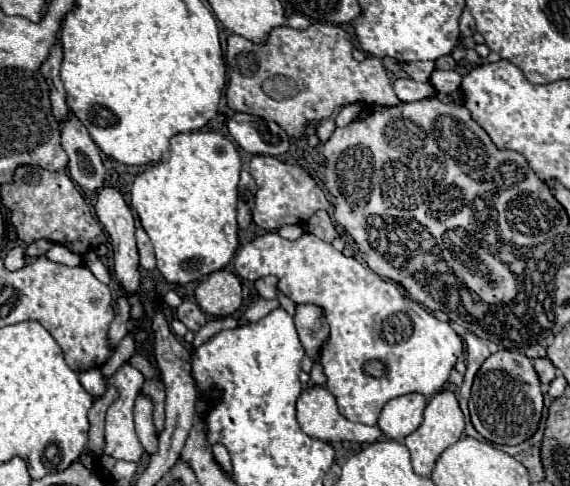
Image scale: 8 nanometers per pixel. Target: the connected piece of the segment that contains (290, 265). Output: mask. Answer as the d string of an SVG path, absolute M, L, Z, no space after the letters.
M277 231L265 233L251 243L247 243L235 255L235 271L239 277L255 281L265 275L279 277L279 289L295 303L313 303L323 307L325 319L331 327L331 339L323 345L319 363L327 377L327 389L335 395L339 413L349 421L359 421L363 425L375 425L383 405L389 399L421 393L423 397L435 395L449 379L457 357L463 353L463 341L453 331L451 323L437 319L429 309L415 303L393 283L381 279L363 261L355 257L345 257L335 251L331 243L321 241L313 233L303 233L299 239L283 239Z

